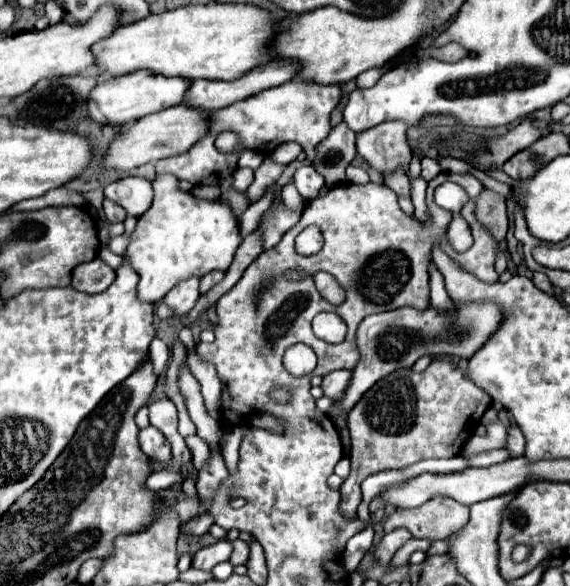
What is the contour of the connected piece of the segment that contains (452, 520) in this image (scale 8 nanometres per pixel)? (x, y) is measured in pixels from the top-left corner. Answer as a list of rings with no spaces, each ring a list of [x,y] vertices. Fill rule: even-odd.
[[[433,497],[427,503],[423,503],[421,507],[415,509],[395,509],[395,513],[391,513],[387,517],[387,521],[383,523],[385,531],[393,531],[397,527],[405,527],[409,529],[417,539],[445,539],[451,533],[455,533],[457,529],[461,529],[465,523],[469,521],[469,507],[463,503],[457,503],[455,499],[449,497]]]

